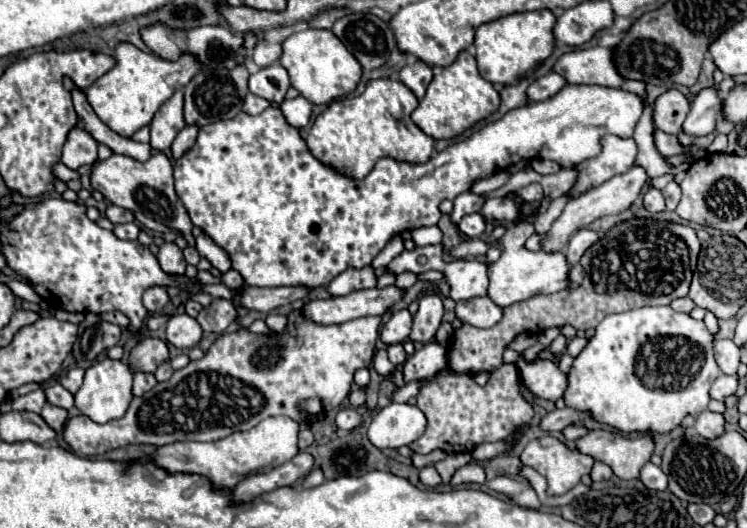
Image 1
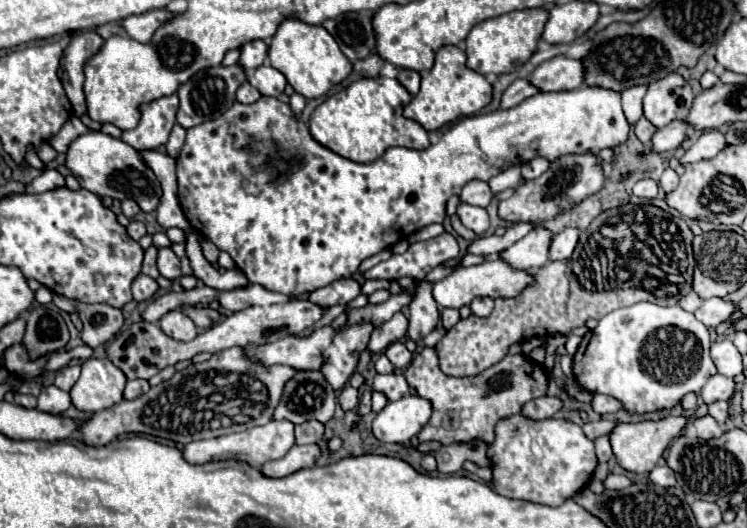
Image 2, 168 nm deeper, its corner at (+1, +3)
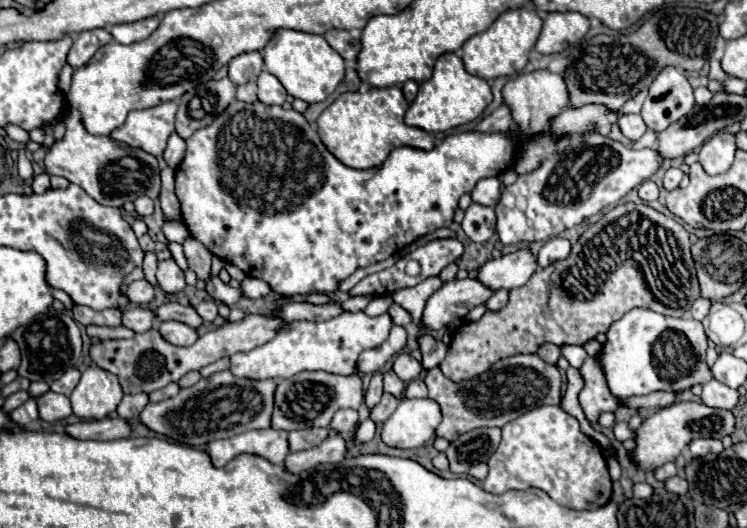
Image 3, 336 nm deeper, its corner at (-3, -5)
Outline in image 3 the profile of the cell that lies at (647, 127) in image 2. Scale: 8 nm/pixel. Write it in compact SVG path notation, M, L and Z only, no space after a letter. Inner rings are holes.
M622 110L616 112L618 114L618 126L620 126L620 132L630 138L630 140L638 140L644 132L646 132L646 124L642 120L640 114L624 114Z

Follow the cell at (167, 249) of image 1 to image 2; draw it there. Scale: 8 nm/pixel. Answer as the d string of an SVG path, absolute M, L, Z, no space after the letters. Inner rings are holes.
M170 246L158 250L158 270L168 280L178 280L182 276L180 260L178 260L178 256L174 254L174 250Z

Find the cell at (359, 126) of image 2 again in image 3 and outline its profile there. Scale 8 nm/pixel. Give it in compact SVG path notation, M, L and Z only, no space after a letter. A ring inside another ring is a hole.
M398 86L372 88L364 94L346 92L340 94L320 116L318 116L318 134L326 148L346 166L366 170L380 166L392 148L412 146L422 150L434 148L434 136L426 130L404 124L404 112L408 102L402 96Z

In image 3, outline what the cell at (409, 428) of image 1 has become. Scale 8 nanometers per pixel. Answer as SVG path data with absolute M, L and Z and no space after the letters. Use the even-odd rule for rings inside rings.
M402 398L396 412L384 422L382 440L392 448L418 448L434 438L440 422L440 406L434 400Z

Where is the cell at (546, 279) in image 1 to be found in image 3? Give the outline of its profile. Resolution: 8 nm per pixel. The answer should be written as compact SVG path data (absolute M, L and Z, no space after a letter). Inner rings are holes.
M476 278L444 282L426 302L422 330L432 332L448 326L454 318L464 318L474 306L486 302L494 292Z

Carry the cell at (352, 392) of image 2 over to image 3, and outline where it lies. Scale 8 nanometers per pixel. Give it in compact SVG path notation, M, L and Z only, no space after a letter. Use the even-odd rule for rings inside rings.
M338 410L330 422L330 428L336 432L348 432L358 426L358 412L356 410Z

